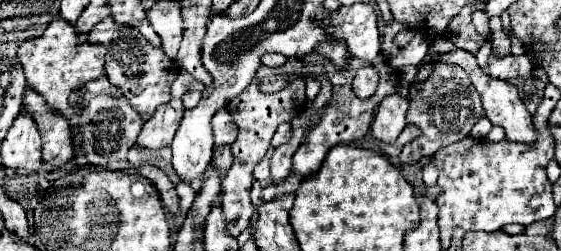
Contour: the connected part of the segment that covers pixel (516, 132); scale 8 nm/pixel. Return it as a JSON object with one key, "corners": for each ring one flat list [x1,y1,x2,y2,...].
{"corners":[[457,47,440,57,439,55,435,55,435,57,433,57,433,61,457,64,466,71,469,77,471,77,471,81,473,81,475,89,477,89,477,91,479,91,479,95,481,95,483,109,485,109,485,117,487,117,493,125,499,125,499,127,503,127,503,129,505,129,505,139,515,141,515,143,529,143,529,145,533,145,533,143,537,141,537,131,535,131,535,127,533,127,531,115,529,115,529,111,525,109,525,103,521,101,519,91,517,91,517,87,515,87,515,85,511,85,511,83,507,83,507,81,493,79,493,77,485,75,485,73,481,71,481,67,479,67,475,56]]}

